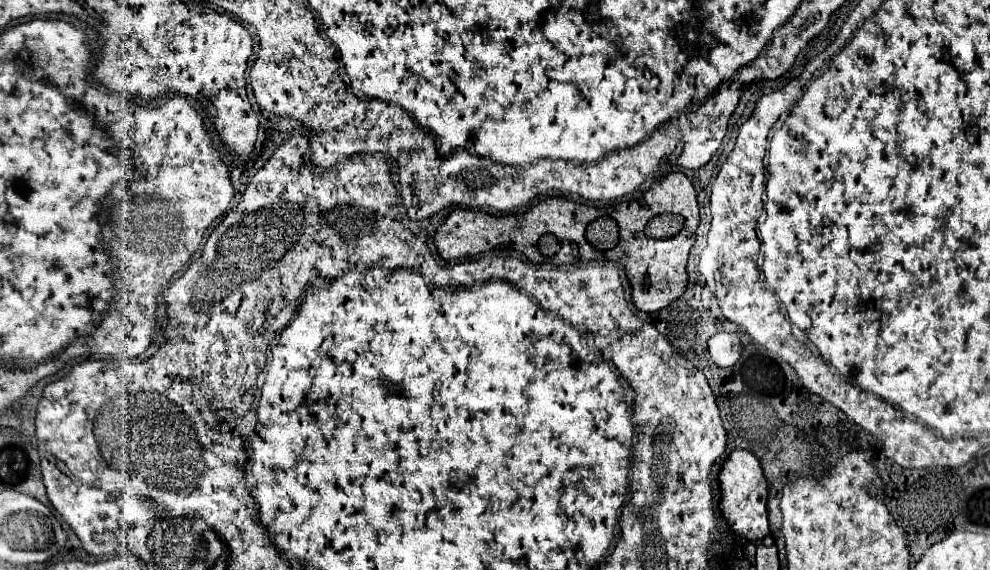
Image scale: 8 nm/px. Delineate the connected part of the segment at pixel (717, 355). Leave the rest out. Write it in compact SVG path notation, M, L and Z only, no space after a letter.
M716 333L708 341L708 351L718 367L730 367L740 359L744 347L736 333Z

